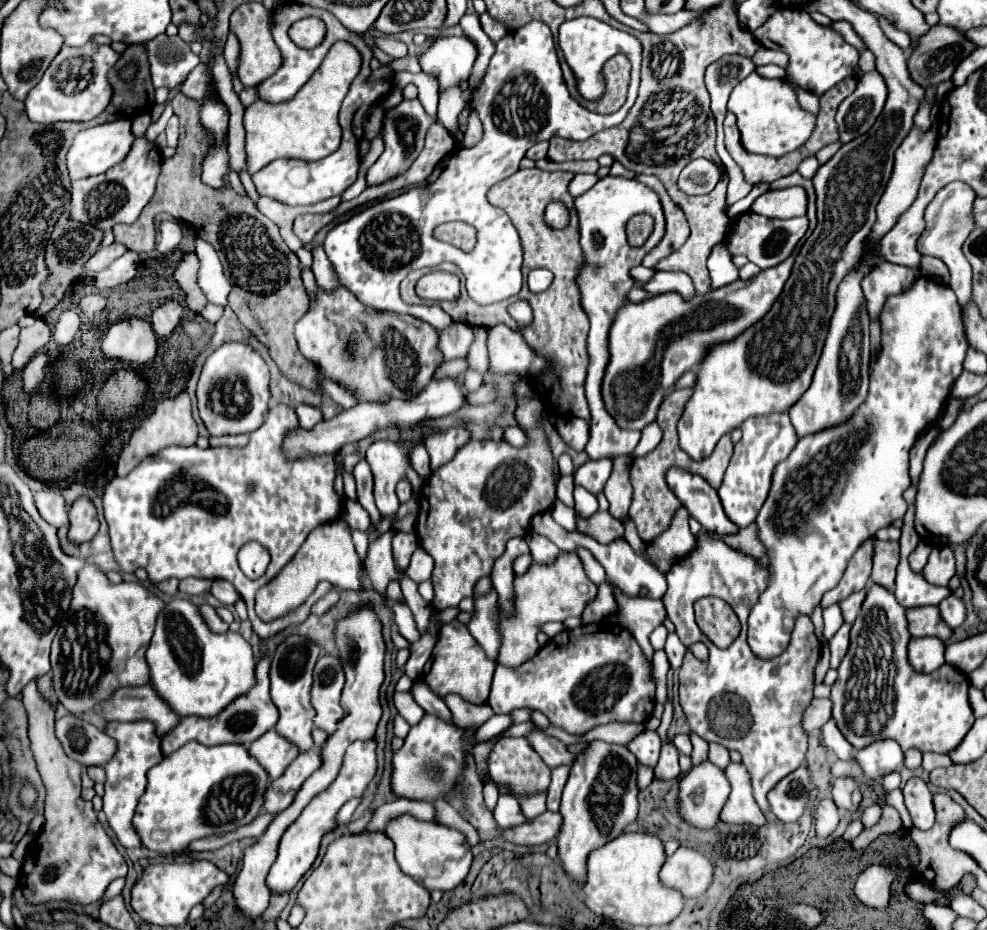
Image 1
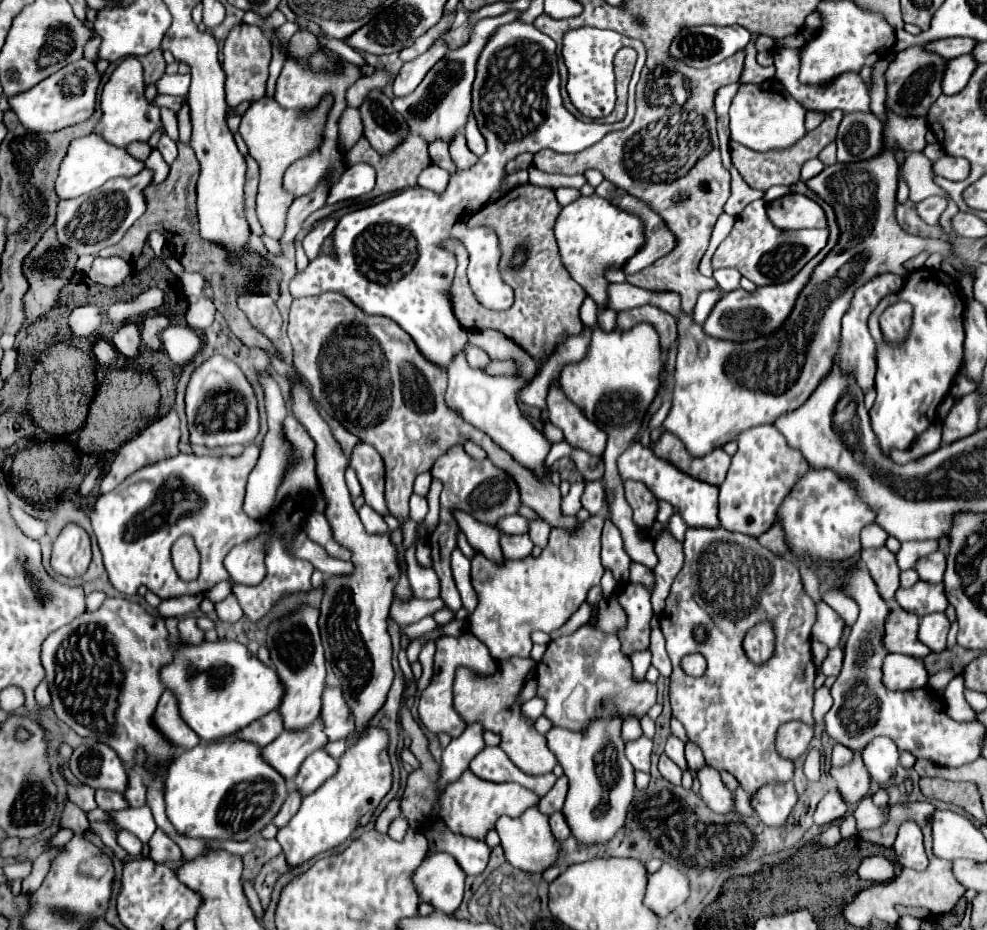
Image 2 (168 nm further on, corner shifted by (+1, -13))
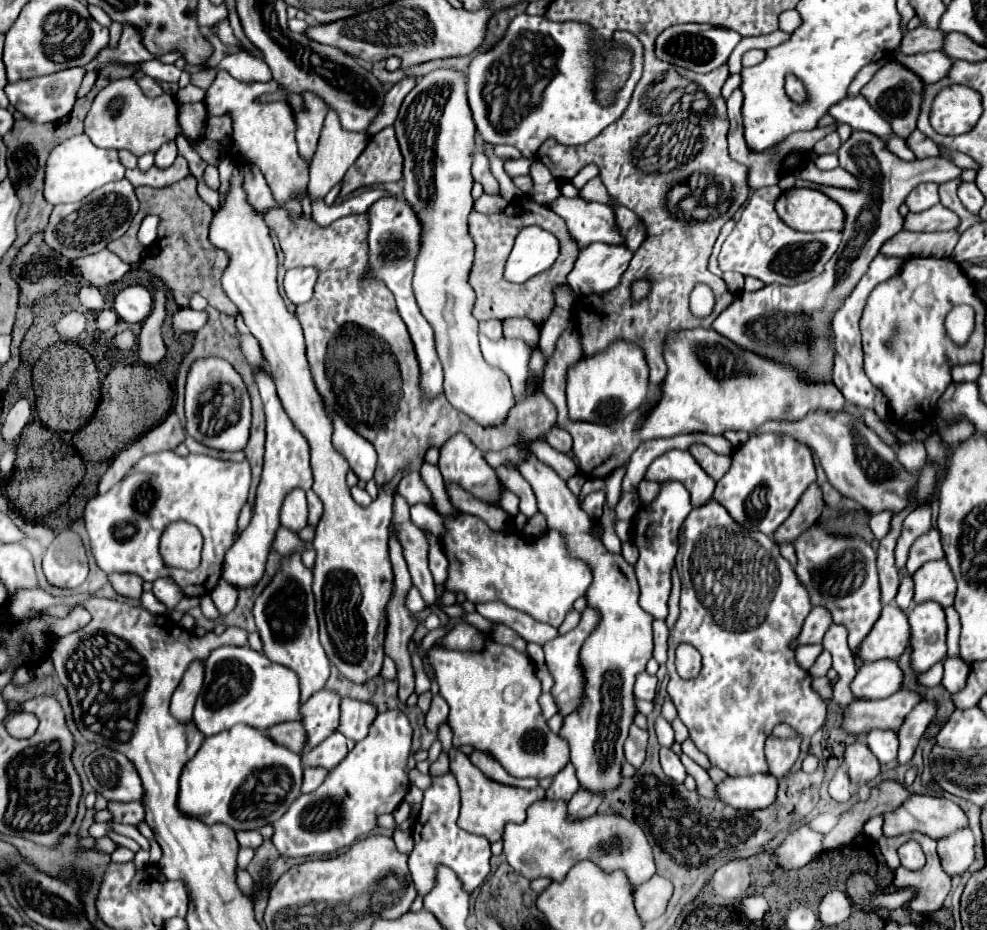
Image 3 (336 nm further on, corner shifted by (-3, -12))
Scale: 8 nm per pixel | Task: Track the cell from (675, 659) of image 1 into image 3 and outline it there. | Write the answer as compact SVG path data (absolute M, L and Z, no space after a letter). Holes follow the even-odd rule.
M654 620L654 658L658 664L666 664L666 640L668 640L668 626L664 620Z

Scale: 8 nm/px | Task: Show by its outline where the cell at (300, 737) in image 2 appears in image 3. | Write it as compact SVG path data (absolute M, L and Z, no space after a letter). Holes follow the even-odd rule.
M332 690L316 692L300 710L300 722L308 736L308 748L314 748L338 728L340 696Z

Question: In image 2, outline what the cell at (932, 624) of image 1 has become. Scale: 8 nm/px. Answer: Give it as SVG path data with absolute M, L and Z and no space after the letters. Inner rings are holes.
M898 605L892 607L892 611L886 617L884 623L884 647L888 653L900 653L910 655L916 659L922 659L930 653L930 649L918 641L916 629L918 629L920 617L914 613L908 613L900 609Z

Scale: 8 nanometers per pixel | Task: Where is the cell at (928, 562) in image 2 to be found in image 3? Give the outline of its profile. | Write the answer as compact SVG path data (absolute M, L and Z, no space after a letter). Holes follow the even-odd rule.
M932 528L928 534L920 536L912 544L906 570L910 574L914 574L922 564L926 564L930 560L942 560L942 558L944 558L944 550L942 550L942 544L940 544L940 532L936 528Z

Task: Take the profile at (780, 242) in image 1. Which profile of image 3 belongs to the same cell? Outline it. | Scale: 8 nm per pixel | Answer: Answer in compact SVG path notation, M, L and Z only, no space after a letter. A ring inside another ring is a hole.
M778 186L760 188L758 192L752 192L740 220L736 222L732 234L726 238L718 254L718 264L722 272L734 270L742 276L754 276L764 284L794 286L816 278L824 270L824 264L840 246L842 234L840 232L808 234L792 230L778 218L774 210L774 202L778 200L780 194L782 192Z

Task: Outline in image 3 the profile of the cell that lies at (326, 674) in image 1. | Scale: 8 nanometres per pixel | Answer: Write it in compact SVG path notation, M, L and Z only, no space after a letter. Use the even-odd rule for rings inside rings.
M342 698L340 704L340 726L338 732L342 732L350 740L362 740L368 734L370 724L376 718L376 708L368 702L360 702L354 698Z

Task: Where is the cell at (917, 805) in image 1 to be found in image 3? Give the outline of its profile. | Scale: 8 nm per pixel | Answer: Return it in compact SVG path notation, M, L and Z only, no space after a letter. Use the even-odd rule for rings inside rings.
M908 840L906 844L902 844L898 848L898 856L900 856L900 864L908 870L920 870L926 864L926 856L922 852L922 846L916 840Z

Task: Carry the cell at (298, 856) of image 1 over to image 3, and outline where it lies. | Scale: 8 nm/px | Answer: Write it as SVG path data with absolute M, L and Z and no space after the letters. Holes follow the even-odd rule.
M400 710L380 712L372 722L368 736L356 742L354 750L350 750L348 756L332 772L328 772L322 786L312 794L300 794L292 802L292 808L288 808L288 812L280 820L276 820L272 842L278 848L278 852L282 856L294 856L294 858L304 858L312 854L332 854L340 848L354 844L356 838L372 832L376 826L376 816L392 812L404 800L410 788L408 774L404 772L406 760L410 756L410 746L412 746L412 728L406 714Z

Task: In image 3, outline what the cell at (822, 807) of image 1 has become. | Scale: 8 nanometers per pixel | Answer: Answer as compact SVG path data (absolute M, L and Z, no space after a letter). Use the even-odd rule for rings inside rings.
M840 766L838 772L834 774L834 778L830 780L830 786L828 786L828 792L830 792L830 798L834 802L848 802L852 798L852 792L850 792L852 784L848 780L848 774L846 770Z

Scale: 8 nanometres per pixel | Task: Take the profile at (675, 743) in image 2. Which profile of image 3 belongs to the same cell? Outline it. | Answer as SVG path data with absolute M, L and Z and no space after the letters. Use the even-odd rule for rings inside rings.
M662 716L656 720L656 734L658 734L660 746L672 748L672 744L674 744L674 730L672 730L670 722L666 722Z

